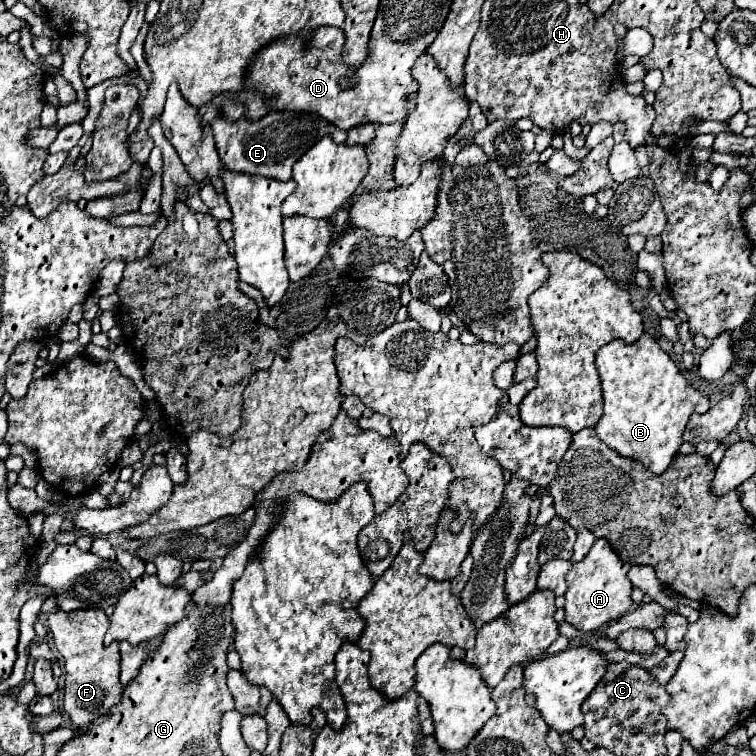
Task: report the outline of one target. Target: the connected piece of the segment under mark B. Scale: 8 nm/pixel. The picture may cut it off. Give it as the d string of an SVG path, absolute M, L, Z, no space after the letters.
M643 334L637 342L609 342L597 352L597 370L603 386L605 410L595 426L597 436L621 456L643 462L651 472L663 474L683 444L683 430L693 412L707 412L709 398L695 390L665 354L657 340Z

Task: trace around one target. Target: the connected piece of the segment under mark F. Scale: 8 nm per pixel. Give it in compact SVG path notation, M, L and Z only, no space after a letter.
M99 608L77 610L77 612L53 612L49 614L49 630L53 642L63 658L65 668L65 712L69 714L75 728L85 730L93 720L107 716L115 704L121 702L123 686L119 682L119 644L105 646L103 636L109 628L109 618Z

